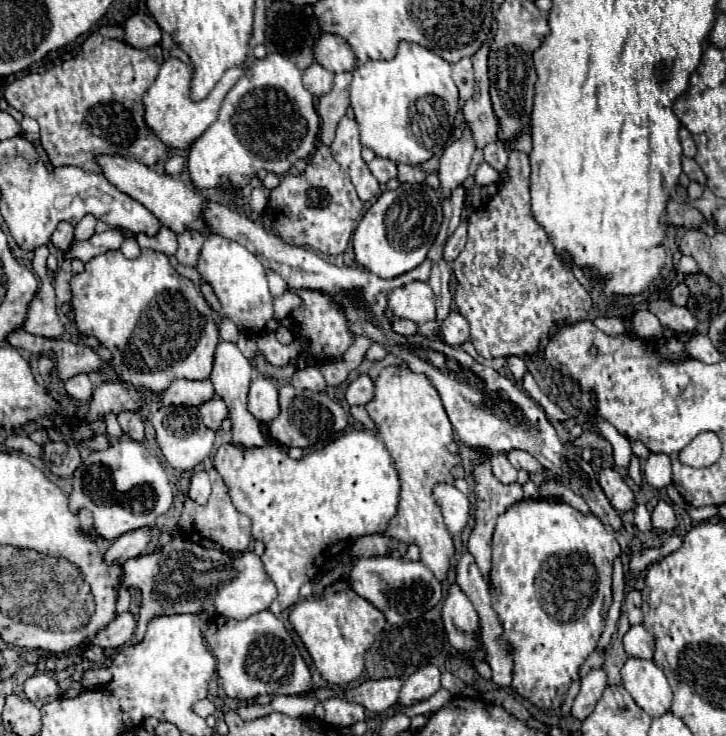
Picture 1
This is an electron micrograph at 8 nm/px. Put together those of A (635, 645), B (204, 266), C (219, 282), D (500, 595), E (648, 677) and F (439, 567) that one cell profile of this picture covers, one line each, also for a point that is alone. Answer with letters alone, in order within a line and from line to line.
A
B C
D
E
F

